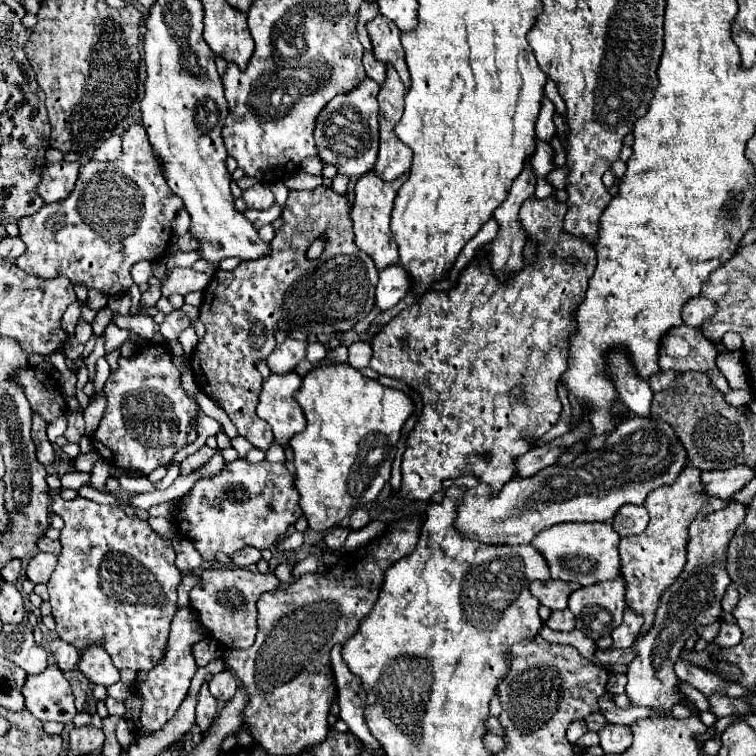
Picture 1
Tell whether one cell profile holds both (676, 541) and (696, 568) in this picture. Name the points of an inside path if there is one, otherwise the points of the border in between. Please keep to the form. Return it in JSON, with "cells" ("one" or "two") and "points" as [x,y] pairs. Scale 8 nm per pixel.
{"cells":"two","points":[[673,583],[678,579],[678,576],[681,576],[686,567],[687,547],[690,541],[689,527],[694,523],[694,520]]}

